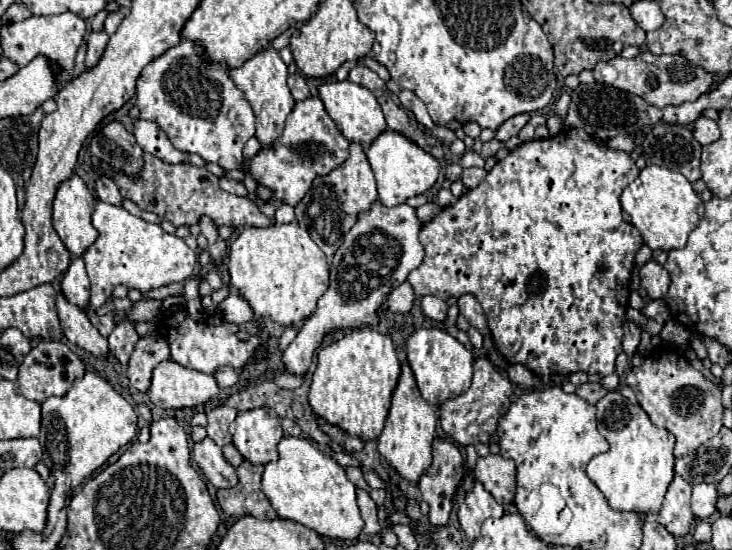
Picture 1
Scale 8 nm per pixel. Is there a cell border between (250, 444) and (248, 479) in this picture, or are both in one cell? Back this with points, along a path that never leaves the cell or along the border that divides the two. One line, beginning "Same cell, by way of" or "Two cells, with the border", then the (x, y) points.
Two cells, with the border (245, 460), (248, 460), (253, 464), (264, 465)

